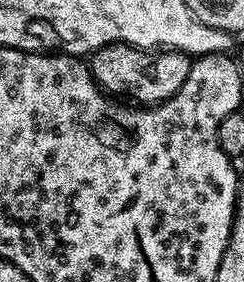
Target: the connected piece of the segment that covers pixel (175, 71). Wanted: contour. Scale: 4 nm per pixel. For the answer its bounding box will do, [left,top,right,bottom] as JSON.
[87,42,191,104]

